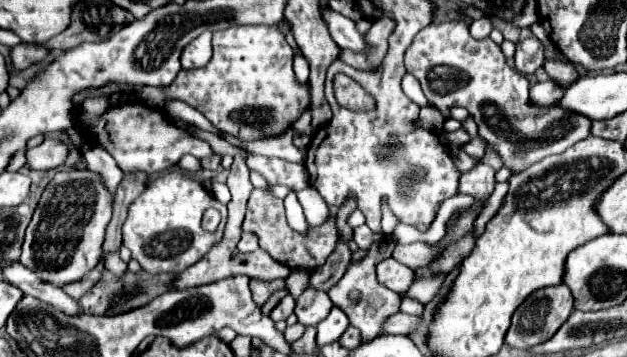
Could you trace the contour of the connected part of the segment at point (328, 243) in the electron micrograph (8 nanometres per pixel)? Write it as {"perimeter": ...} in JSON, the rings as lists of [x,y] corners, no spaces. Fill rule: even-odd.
{"perimeter":[[[253,189],[249,203],[247,203],[247,215],[243,221],[243,231],[255,233],[259,237],[259,247],[267,251],[275,261],[281,261],[289,269],[319,269],[325,259],[335,249],[335,217],[329,217],[325,225],[311,227],[307,235],[301,235],[293,231],[287,225],[285,219],[285,207],[281,199],[275,199],[265,189]]]}

